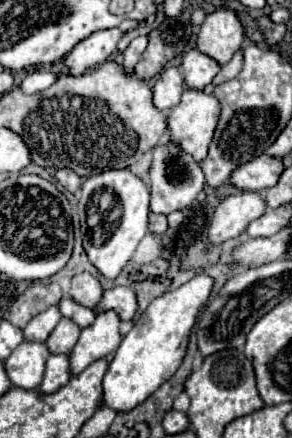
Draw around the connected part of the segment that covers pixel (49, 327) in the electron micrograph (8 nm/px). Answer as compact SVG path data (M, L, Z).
M52 306L46 308L44 312L40 312L38 316L34 316L28 326L22 330L26 340L34 340L34 342L46 342L46 338L52 334L52 330L56 328L56 324L60 322L60 308Z

